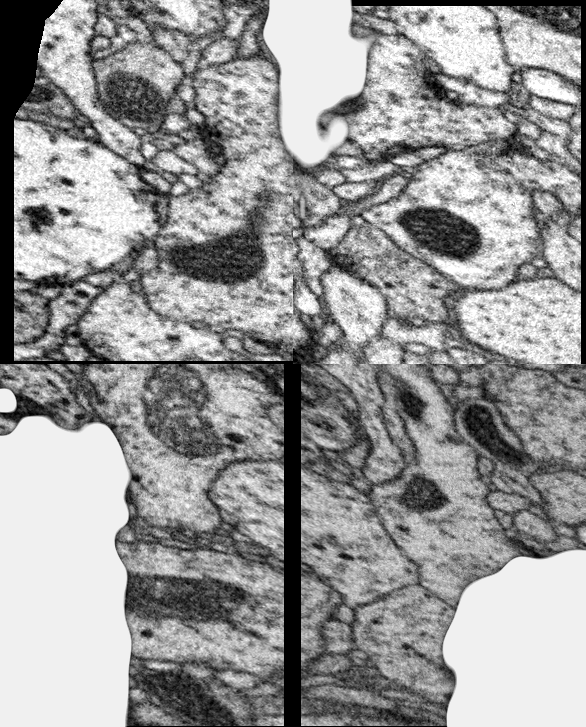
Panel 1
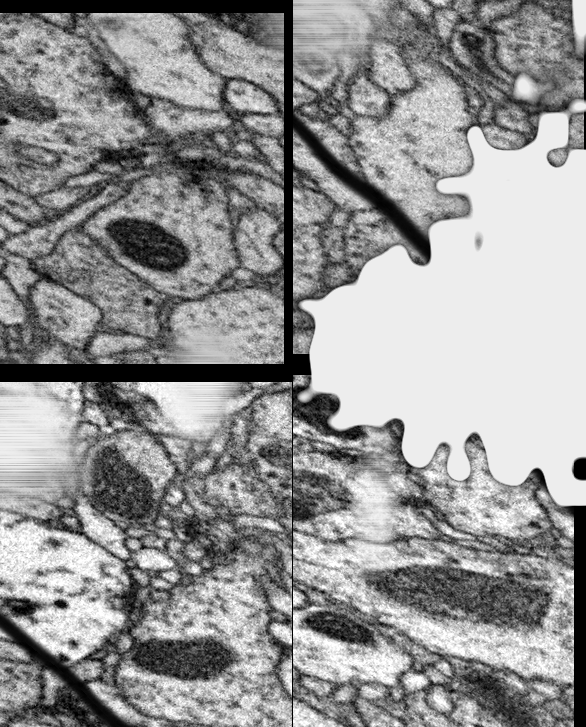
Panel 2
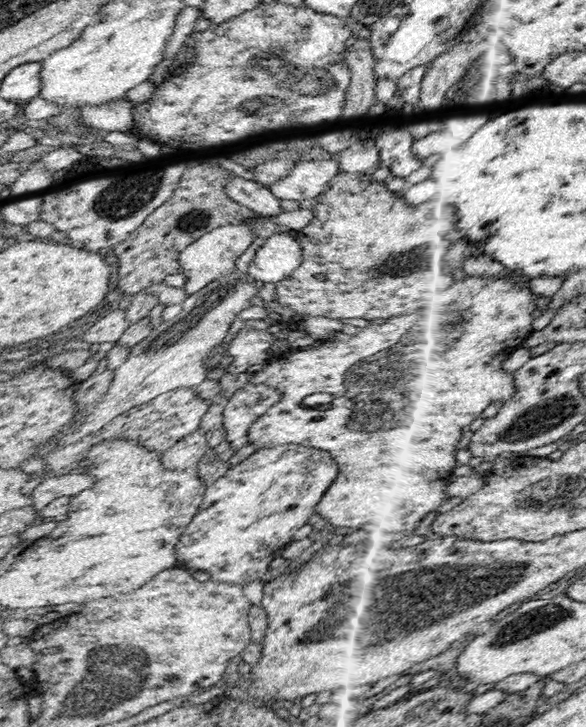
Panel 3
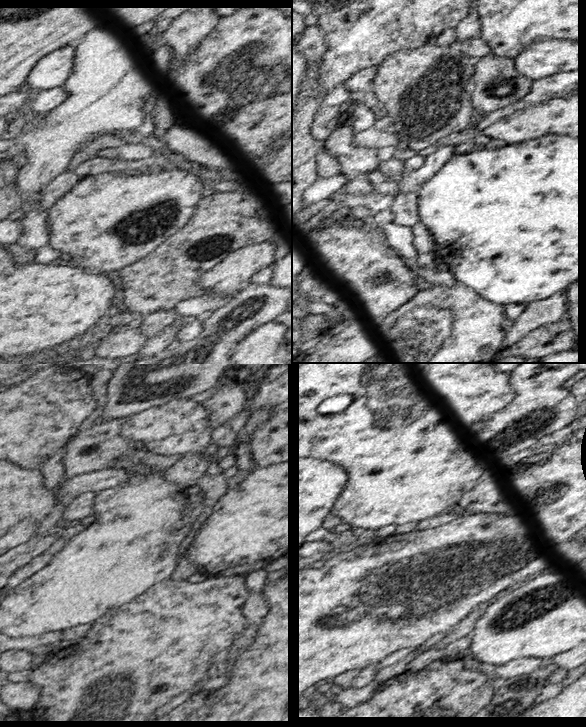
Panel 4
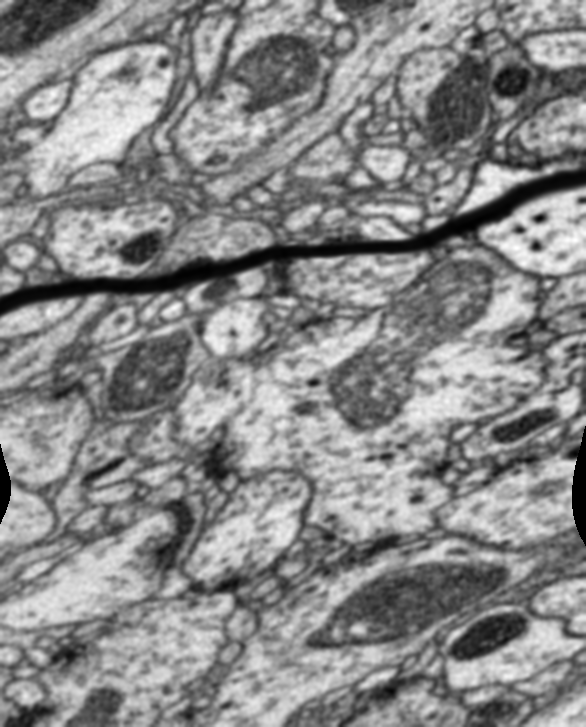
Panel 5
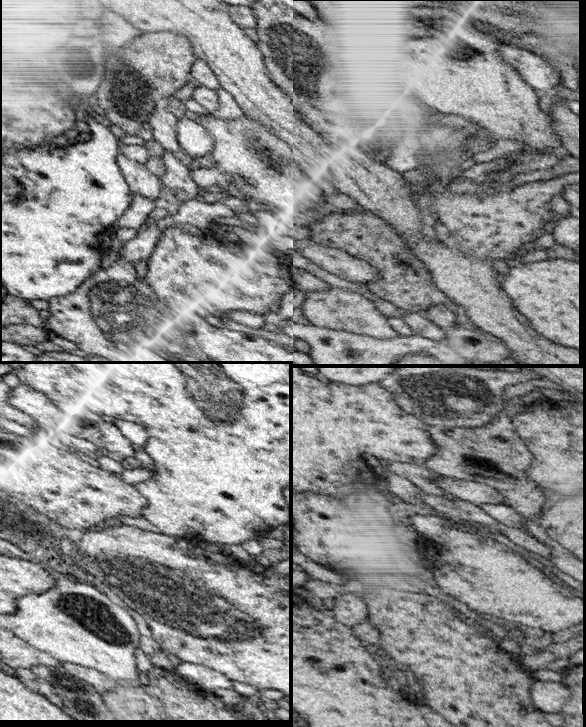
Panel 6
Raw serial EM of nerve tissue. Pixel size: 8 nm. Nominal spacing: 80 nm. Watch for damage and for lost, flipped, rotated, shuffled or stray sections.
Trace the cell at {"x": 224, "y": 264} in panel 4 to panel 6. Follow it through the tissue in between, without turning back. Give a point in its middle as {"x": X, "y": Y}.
{"x": 344, "y": 267}

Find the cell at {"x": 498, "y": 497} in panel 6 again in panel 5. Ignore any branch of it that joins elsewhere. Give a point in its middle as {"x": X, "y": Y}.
{"x": 122, "y": 493}

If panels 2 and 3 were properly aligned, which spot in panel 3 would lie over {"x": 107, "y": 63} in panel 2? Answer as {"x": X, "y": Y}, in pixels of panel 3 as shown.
{"x": 174, "y": 51}

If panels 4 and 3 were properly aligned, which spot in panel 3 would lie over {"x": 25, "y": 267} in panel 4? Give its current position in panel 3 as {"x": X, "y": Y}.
{"x": 22, "y": 244}

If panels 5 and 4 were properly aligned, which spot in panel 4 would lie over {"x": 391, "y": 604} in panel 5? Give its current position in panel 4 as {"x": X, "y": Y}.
{"x": 407, "y": 589}

